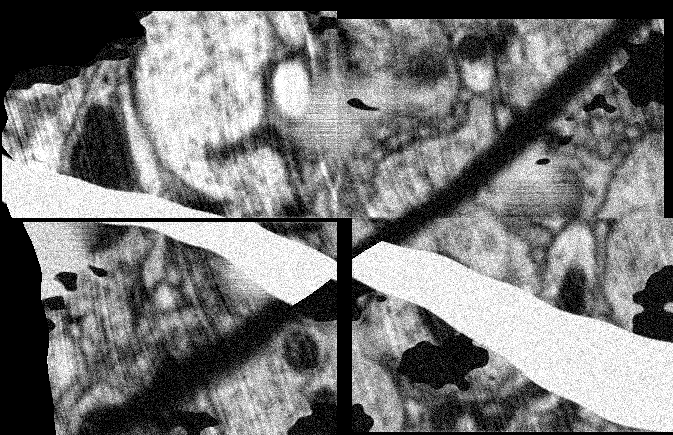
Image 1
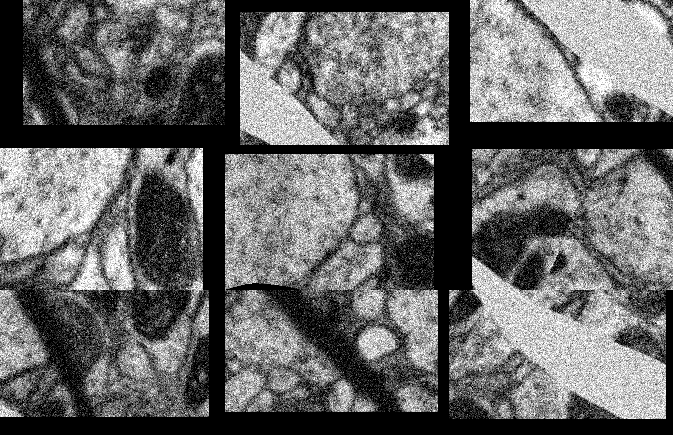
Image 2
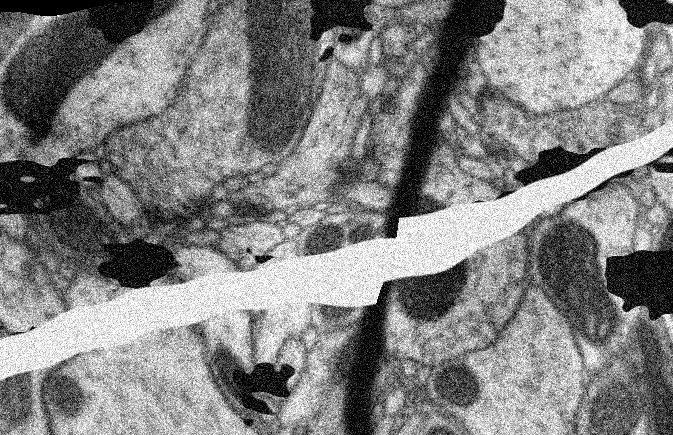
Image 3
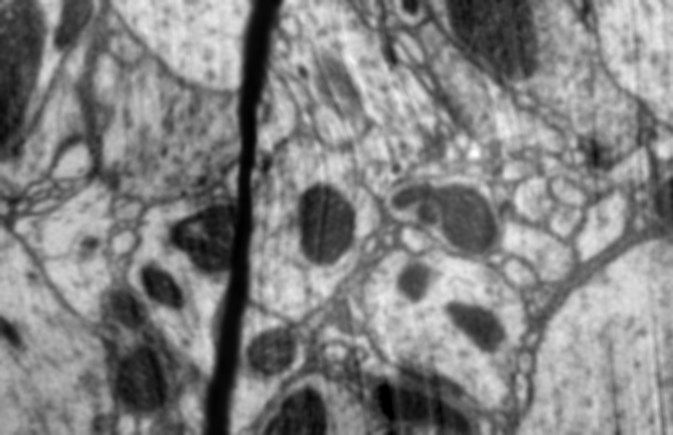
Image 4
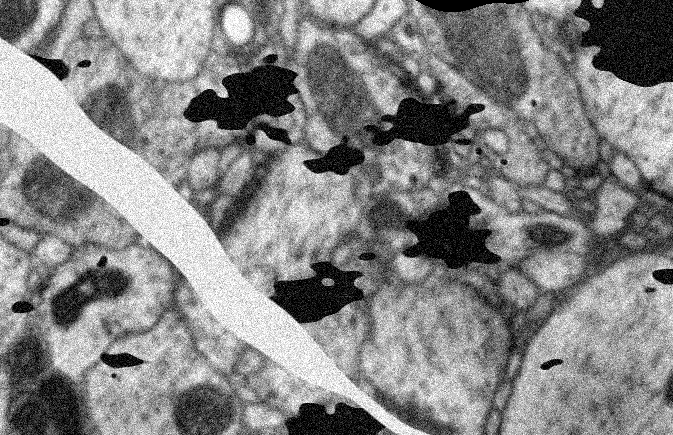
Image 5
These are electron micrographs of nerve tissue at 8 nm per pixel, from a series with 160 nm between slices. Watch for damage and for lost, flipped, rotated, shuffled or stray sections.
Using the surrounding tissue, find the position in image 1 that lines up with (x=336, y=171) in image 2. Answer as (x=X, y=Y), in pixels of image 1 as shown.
(x=614, y=291)

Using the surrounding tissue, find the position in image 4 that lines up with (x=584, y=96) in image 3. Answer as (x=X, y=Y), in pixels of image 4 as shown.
(x=177, y=66)

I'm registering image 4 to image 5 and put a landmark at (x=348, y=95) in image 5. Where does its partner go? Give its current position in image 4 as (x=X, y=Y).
(x=348, y=76)

